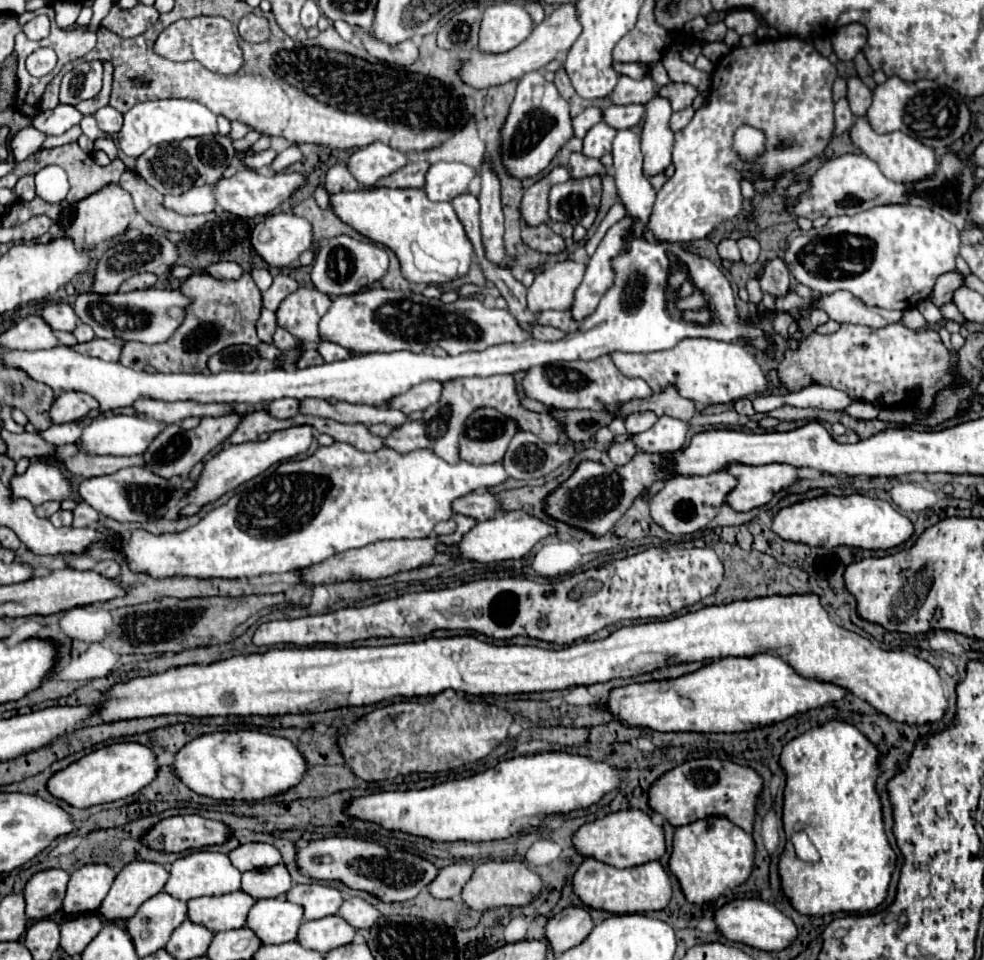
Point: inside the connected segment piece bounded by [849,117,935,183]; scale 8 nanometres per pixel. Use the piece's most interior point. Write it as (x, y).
(903, 158)

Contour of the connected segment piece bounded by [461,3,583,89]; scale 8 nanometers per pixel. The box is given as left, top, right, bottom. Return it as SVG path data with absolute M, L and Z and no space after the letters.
M559 5L549 17L543 19L541 25L537 25L531 35L517 47L513 47L511 51L503 53L503 55L479 55L479 51L471 53L471 59L463 63L461 67L461 79L465 83L469 83L471 87L483 89L483 87L491 87L491 85L499 85L499 83L507 83L513 79L521 79L525 73L529 71L537 71L543 69L549 61L553 61L559 53L567 53L573 43L577 41L577 37L581 35L583 27L579 21L579 11L575 5Z

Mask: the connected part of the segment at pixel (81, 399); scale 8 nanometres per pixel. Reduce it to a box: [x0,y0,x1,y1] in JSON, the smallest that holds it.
[49,391,99,425]

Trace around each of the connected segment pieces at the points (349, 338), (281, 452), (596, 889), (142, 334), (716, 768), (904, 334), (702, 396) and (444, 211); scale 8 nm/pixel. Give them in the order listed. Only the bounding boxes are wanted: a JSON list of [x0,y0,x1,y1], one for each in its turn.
[[319,289,531,355],[181,425,315,515],[573,857,673,915],[73,289,187,343],[649,757,763,833],[777,323,965,417],[611,337,767,405],[329,189,473,283]]

